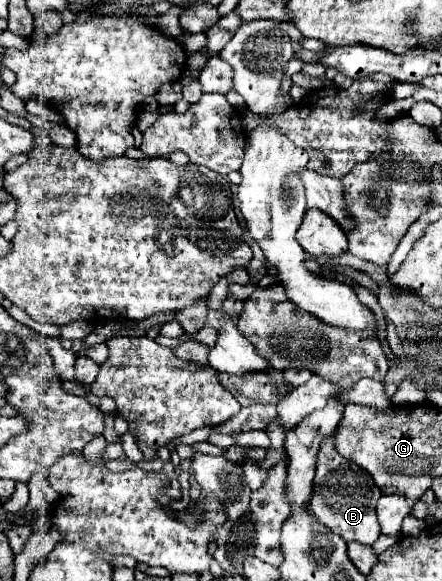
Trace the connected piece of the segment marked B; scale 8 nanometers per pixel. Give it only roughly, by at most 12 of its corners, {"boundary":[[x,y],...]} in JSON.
{"boundary":[[327,437],[309,511],[343,537],[373,545],[379,487]]}

